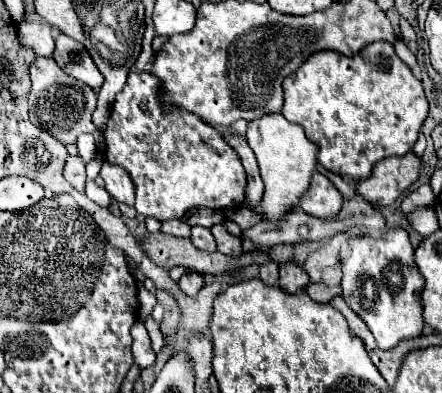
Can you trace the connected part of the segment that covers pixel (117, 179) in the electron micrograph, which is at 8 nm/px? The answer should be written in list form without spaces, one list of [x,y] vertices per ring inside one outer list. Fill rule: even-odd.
[[[104,161],[100,177],[104,179],[106,191],[110,193],[112,199],[116,199],[118,203],[126,203],[130,207],[134,205],[134,185],[132,185],[130,175],[124,169],[120,169],[116,165],[108,165]]]

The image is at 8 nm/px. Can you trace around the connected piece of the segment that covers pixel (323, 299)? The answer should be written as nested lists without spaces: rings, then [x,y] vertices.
[[[310,283],[308,287],[306,287],[306,293],[308,293],[308,297],[310,299],[314,299],[314,301],[318,301],[318,303],[328,303],[332,297],[336,297],[336,295],[340,295],[342,291],[340,291],[340,287],[330,287],[330,285],[318,285],[318,283]]]

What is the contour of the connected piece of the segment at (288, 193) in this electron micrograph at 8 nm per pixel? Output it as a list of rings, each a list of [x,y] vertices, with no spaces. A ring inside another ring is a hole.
[[[268,113],[250,121],[246,137],[250,149],[256,155],[260,177],[264,181],[264,197],[256,207],[252,207],[252,211],[260,215],[264,223],[280,223],[286,219],[286,215],[300,209],[300,199],[308,191],[312,175],[318,167],[318,147],[304,135],[300,125],[286,121],[280,113]]]

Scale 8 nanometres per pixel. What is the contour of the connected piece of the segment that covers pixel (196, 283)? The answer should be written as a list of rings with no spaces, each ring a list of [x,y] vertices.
[[[186,271],[186,273],[180,277],[178,285],[180,285],[180,289],[182,289],[186,295],[194,297],[194,295],[200,291],[200,287],[204,285],[204,281],[202,281],[202,275],[200,275],[200,273],[196,273],[196,271]]]

